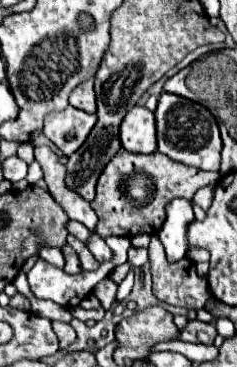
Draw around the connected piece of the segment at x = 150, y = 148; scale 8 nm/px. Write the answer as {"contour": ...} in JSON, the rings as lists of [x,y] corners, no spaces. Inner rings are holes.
{"contour":[[[135,105],[125,115],[119,135],[125,139],[125,150],[131,153],[151,154],[157,151],[155,117],[147,107]]]}

